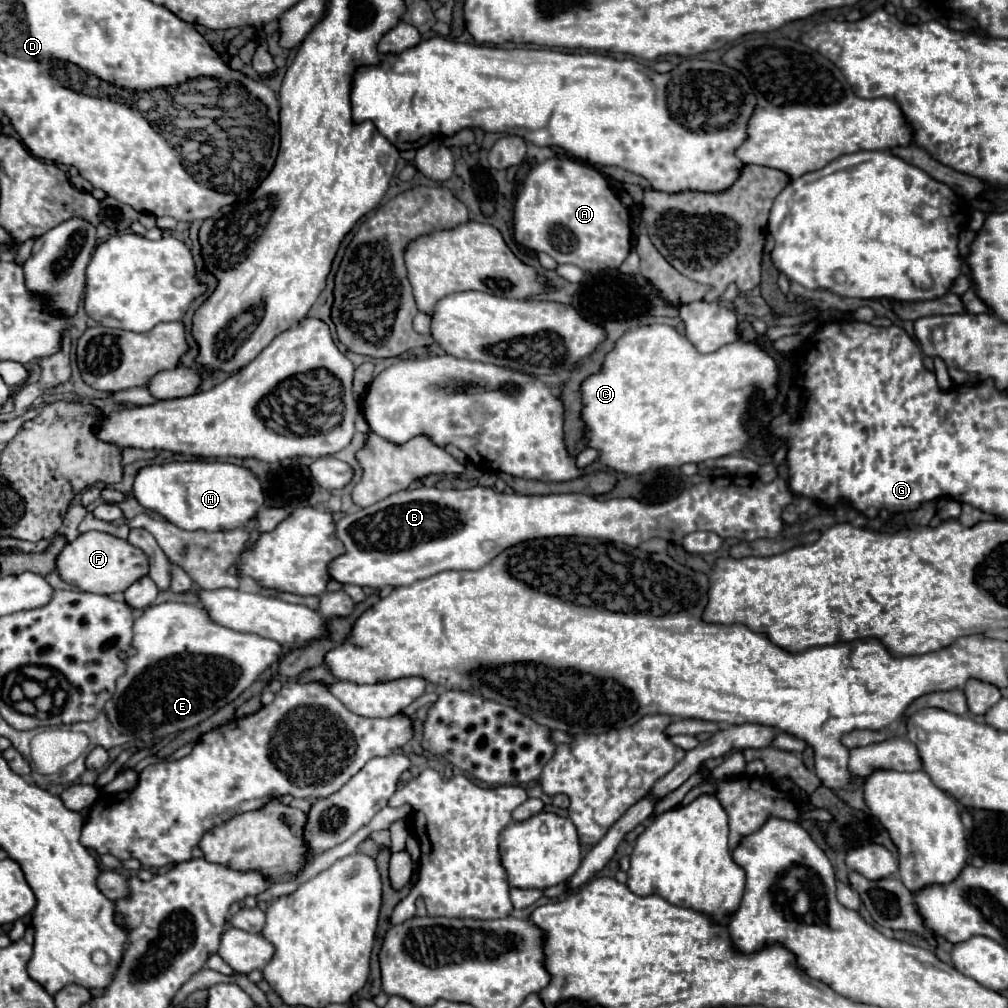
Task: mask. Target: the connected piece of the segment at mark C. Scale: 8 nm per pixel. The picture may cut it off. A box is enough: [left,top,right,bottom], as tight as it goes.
[581,324,779,476]

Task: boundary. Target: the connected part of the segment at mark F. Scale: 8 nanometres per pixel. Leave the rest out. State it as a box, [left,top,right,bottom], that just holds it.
[57,532,149,594]

